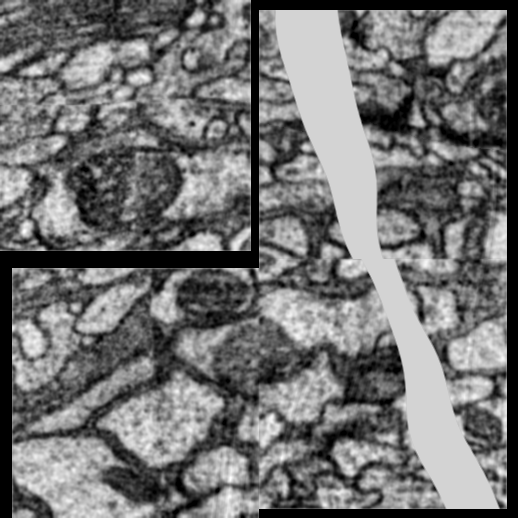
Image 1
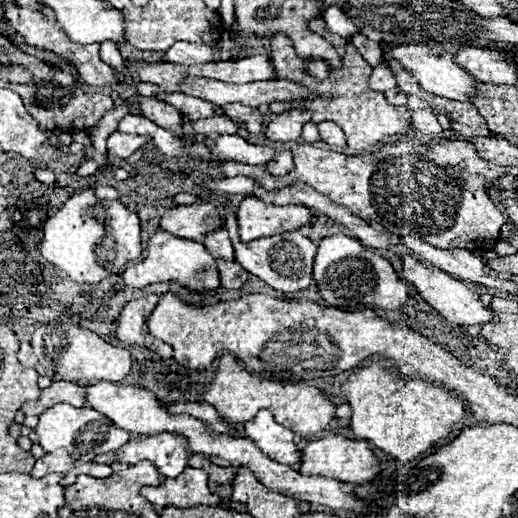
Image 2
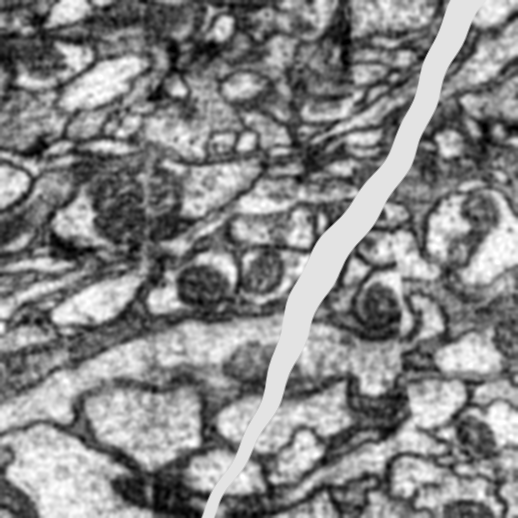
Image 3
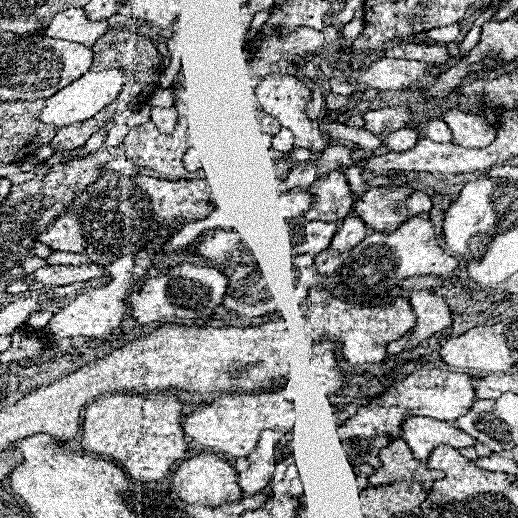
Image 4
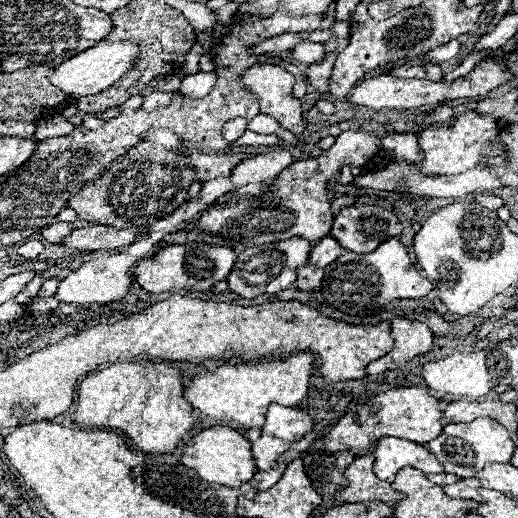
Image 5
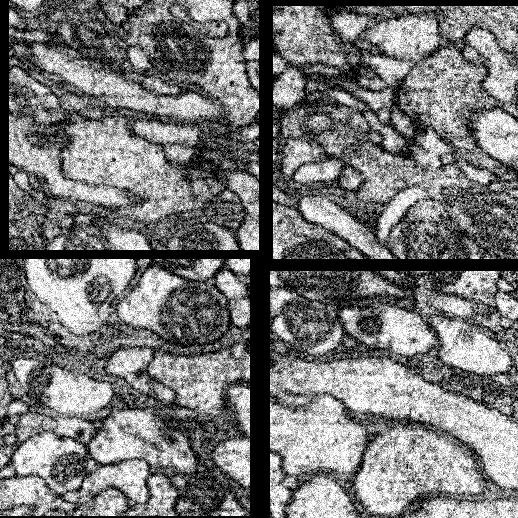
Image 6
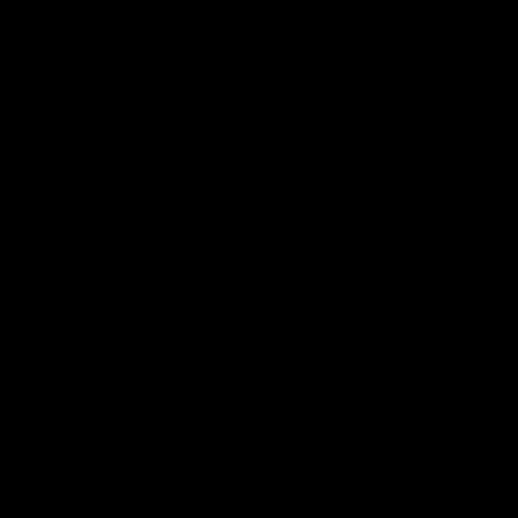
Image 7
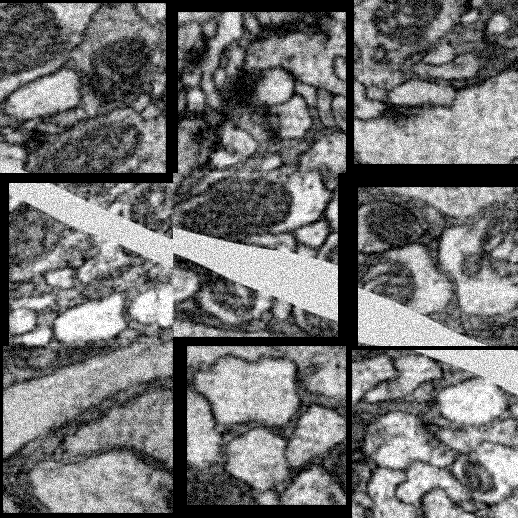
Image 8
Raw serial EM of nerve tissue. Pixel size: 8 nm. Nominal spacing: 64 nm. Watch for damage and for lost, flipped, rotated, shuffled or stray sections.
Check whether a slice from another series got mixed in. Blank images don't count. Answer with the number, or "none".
none

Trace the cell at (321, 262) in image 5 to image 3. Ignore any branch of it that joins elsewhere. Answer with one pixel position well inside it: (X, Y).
(357, 271)

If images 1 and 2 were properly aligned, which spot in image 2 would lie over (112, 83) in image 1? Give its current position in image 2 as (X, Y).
(409, 89)

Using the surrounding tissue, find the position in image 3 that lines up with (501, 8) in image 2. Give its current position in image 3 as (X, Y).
(54, 11)

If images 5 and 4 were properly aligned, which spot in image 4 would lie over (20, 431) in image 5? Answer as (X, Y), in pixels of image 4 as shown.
(27, 466)

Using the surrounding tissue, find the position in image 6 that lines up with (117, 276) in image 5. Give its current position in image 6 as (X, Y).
(447, 342)

